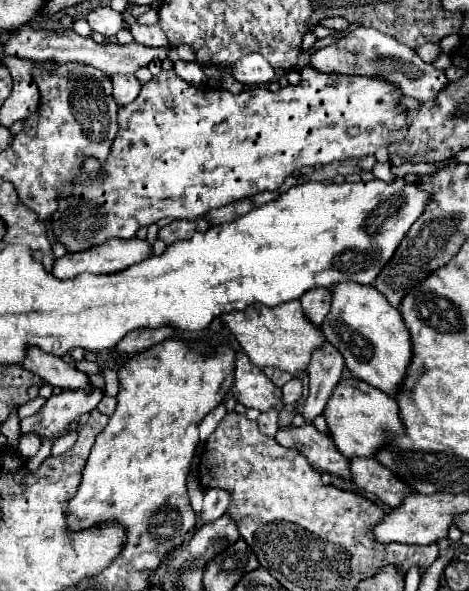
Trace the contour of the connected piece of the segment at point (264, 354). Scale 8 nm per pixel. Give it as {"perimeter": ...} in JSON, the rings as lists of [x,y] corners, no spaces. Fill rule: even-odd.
{"perimeter":[[[291,300],[275,308],[263,304],[251,304],[241,312],[223,314],[221,320],[231,330],[231,334],[235,336],[235,340],[255,366],[281,368],[285,372],[291,372],[293,376],[297,376],[299,370],[305,372],[311,360],[311,352],[325,342],[321,330],[309,324],[309,320],[305,318],[299,300]]]}

